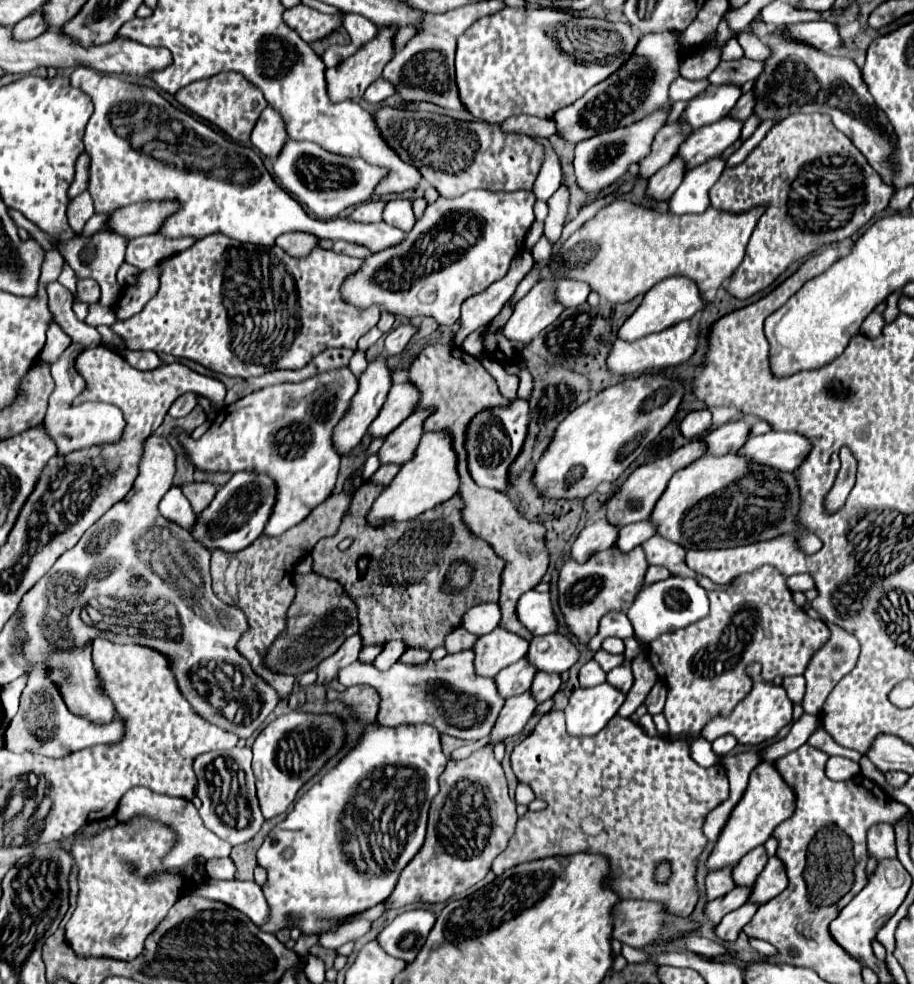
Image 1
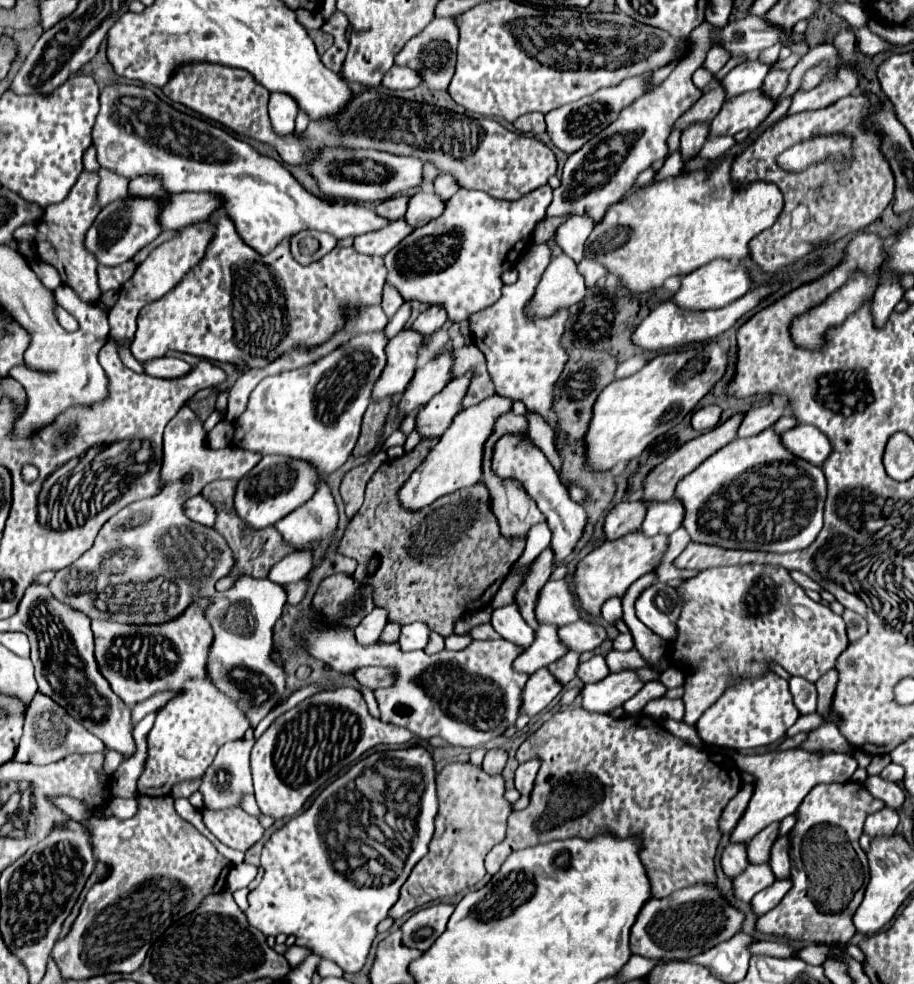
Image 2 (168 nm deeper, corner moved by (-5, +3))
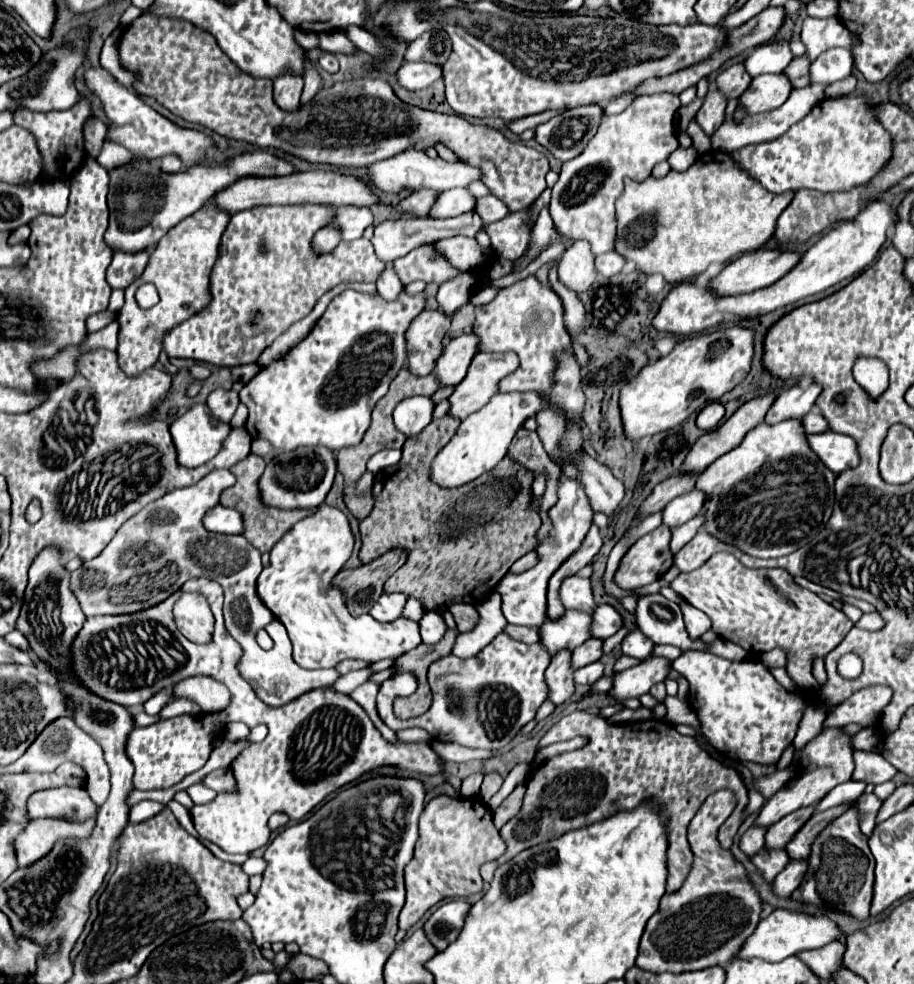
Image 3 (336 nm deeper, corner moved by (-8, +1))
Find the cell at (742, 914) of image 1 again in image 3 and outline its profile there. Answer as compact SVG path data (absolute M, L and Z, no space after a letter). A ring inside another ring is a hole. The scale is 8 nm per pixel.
M806 860L790 862L772 882L772 892L780 898L788 898L802 882L802 876L806 872Z

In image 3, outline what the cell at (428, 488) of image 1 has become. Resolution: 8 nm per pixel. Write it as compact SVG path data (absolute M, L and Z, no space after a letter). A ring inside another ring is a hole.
M516 392L516 394L496 394L484 408L470 414L462 424L458 426L452 440L438 452L438 456L432 462L430 478L440 488L460 488L478 476L490 472L504 456L506 450L516 434L516 430L522 426L522 422L530 416L534 416L540 410L542 402L532 392Z

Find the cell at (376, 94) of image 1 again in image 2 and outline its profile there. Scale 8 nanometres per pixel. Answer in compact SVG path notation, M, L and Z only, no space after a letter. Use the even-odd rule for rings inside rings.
M393 66L383 78L383 86L391 90L409 90L409 88L417 88L419 84L421 84L421 76L417 76L417 72L405 66Z

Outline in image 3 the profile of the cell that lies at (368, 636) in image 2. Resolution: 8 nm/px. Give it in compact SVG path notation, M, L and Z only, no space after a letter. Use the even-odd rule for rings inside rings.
M382 594L382 598L376 602L376 606L372 606L370 616L382 624L394 622L396 618L400 618L406 600L408 598L404 598L402 594Z

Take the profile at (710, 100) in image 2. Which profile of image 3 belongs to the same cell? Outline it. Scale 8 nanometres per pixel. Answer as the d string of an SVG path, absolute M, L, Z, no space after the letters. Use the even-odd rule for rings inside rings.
M734 64L734 66L730 66L718 74L716 88L724 94L726 100L736 100L742 94L742 90L748 88L750 80L752 78L748 78L748 74L744 74L744 66Z

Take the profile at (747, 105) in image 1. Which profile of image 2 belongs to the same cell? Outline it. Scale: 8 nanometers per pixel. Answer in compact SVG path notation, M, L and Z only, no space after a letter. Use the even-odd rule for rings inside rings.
M771 70L763 82L763 92L771 98L779 98L783 94L783 90L787 88L787 78L789 74L785 70Z

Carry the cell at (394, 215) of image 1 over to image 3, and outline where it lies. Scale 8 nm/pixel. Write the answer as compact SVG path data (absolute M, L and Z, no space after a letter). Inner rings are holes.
M452 188L438 194L438 198L434 200L428 212L428 218L460 216L464 212L474 210L474 206L476 206L476 198L466 188Z

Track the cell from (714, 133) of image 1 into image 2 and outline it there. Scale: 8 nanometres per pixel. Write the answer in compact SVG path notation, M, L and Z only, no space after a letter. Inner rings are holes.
M763 90L743 92L741 96L729 98L721 112L711 122L711 136L729 134L735 136L741 130L755 130L775 108L775 98L767 96Z

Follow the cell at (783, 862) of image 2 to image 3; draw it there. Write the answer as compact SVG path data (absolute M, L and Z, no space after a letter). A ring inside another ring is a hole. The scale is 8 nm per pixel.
M848 804L844 806L836 806L832 810L826 810L826 812L820 812L820 814L814 814L798 832L796 836L786 844L786 852L790 856L790 860L804 860L808 856L808 850L810 850L810 844L812 844L812 838L830 822L832 816L844 812L848 808Z

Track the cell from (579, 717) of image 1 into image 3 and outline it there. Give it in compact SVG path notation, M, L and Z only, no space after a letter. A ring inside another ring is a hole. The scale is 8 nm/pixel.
M648 658L638 666L618 672L612 678L612 688L608 698L616 702L624 702L628 698L640 698L642 694L650 692L650 688L662 680L666 680L670 662L666 658Z

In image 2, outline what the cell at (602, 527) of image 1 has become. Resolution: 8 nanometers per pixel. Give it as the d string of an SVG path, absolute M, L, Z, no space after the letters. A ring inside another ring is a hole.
M643 500L635 502L621 502L617 504L605 518L605 538L615 540L629 532L641 528L641 520L645 518L647 504Z

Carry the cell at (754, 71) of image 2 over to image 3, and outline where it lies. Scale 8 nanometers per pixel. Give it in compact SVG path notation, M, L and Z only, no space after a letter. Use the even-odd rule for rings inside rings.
M774 40L770 44L756 48L744 60L744 68L752 78L760 74L780 74L790 64L790 60L792 60L792 52L788 48L788 42Z

